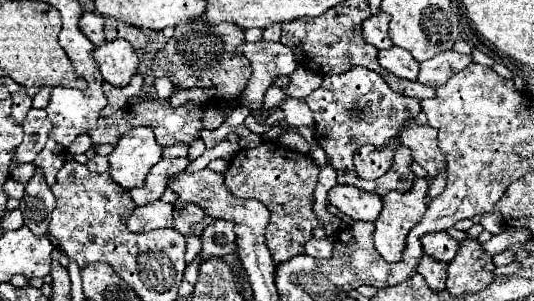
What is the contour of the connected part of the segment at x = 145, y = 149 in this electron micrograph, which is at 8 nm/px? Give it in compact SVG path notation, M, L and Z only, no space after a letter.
M135 128L127 132L109 154L111 178L127 190L141 186L149 170L161 160L161 150L163 148L157 144L151 128Z

